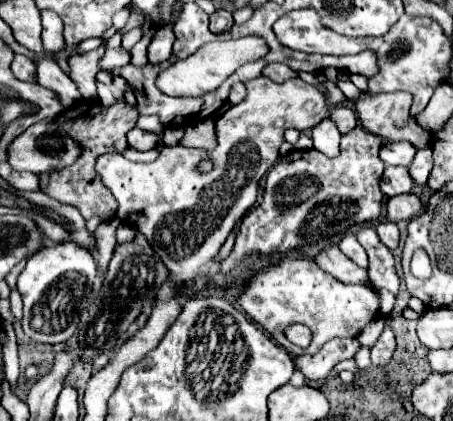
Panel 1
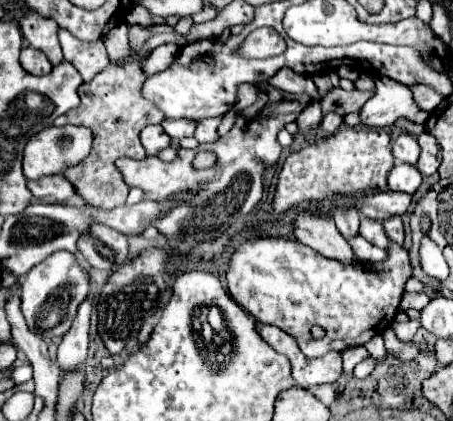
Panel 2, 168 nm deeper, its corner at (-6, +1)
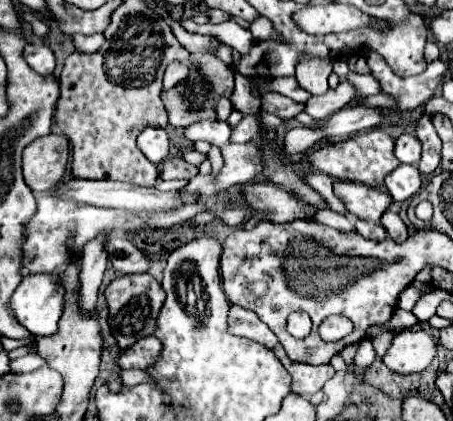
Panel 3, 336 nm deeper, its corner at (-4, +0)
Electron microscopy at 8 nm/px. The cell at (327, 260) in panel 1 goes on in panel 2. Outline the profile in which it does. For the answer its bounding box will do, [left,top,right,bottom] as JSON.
[294,213,358,265]

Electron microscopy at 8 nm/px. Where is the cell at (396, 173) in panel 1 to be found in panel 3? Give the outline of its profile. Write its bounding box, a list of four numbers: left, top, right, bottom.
[384,164,422,202]

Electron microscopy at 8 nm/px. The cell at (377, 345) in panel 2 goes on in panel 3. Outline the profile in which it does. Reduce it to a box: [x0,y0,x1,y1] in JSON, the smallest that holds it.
[372,332,398,356]

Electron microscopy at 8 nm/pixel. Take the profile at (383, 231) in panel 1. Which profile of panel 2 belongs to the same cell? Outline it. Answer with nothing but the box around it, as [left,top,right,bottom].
[382,217,404,245]

